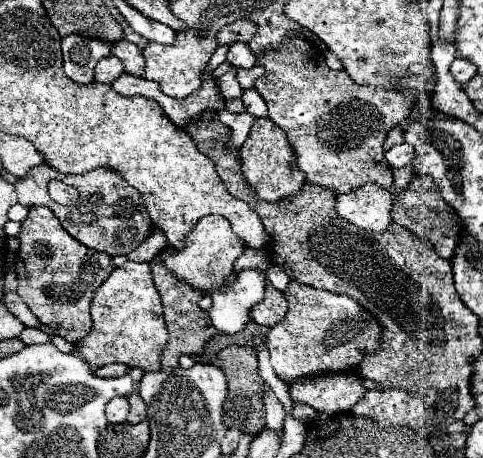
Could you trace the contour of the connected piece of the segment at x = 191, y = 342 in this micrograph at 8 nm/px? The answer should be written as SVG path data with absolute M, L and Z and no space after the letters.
M156 255L152 261L150 261L150 267L152 267L152 279L154 279L154 285L160 293L160 299L162 299L162 309L164 309L164 321L166 321L166 329L168 329L168 345L162 353L162 369L174 369L178 367L178 357L180 355L194 355L194 353L200 353L204 343L208 341L210 335L214 333L208 333L208 331L214 331L216 327L212 327L210 323L210 317L208 317L208 311L204 311L198 301L204 297L202 291L186 285L186 281L178 279L174 273L170 273L162 261L160 261L160 255Z

